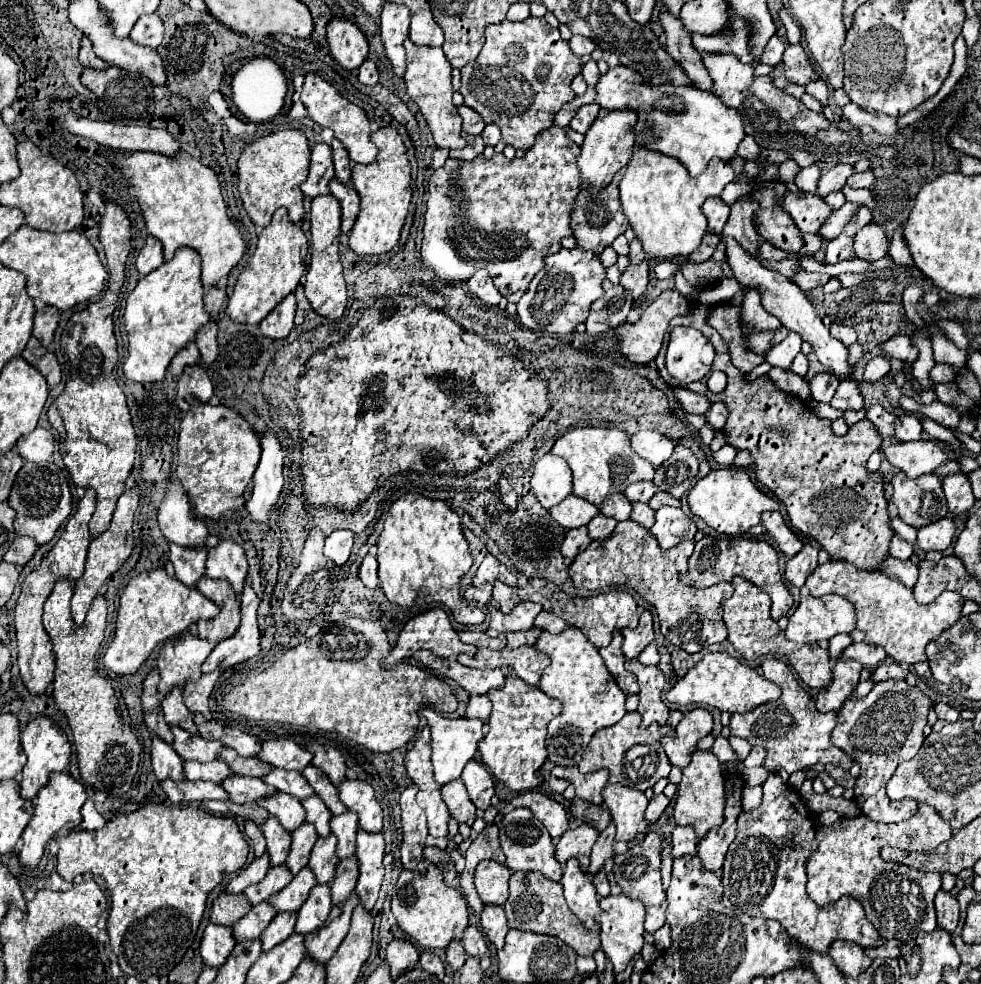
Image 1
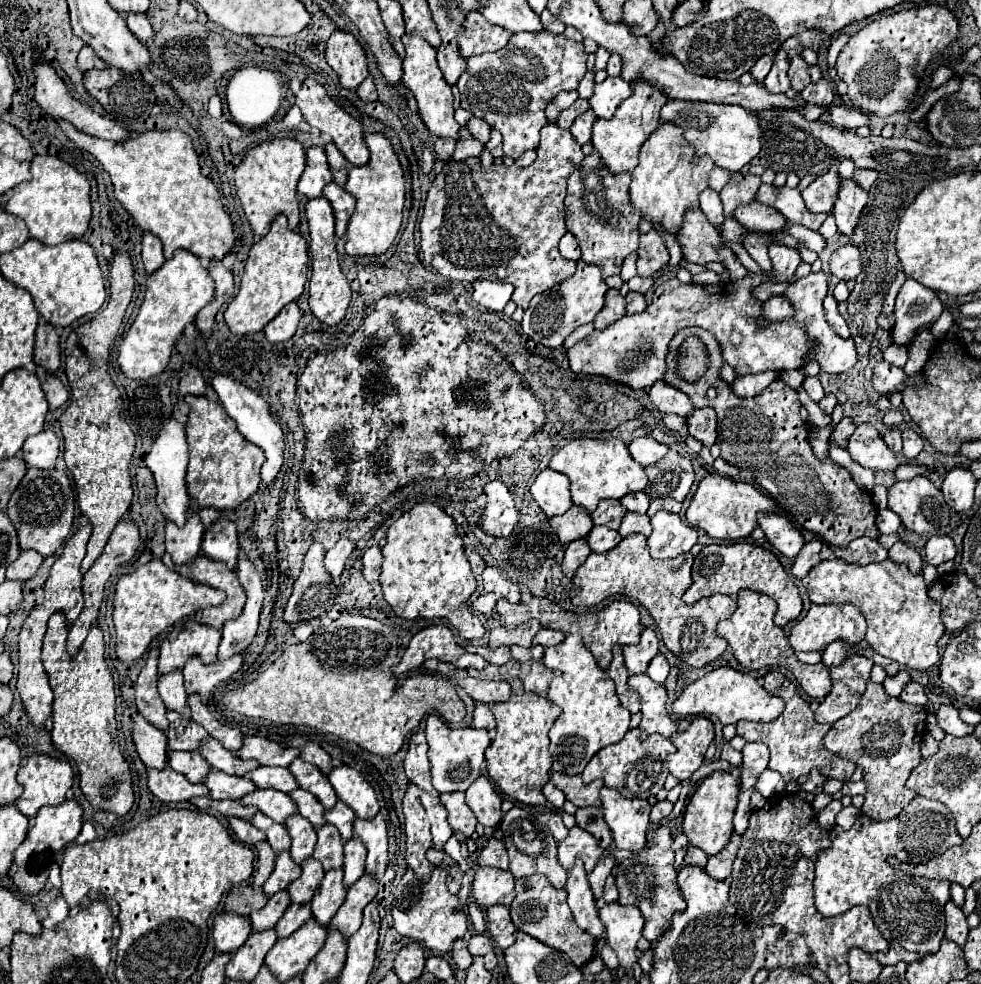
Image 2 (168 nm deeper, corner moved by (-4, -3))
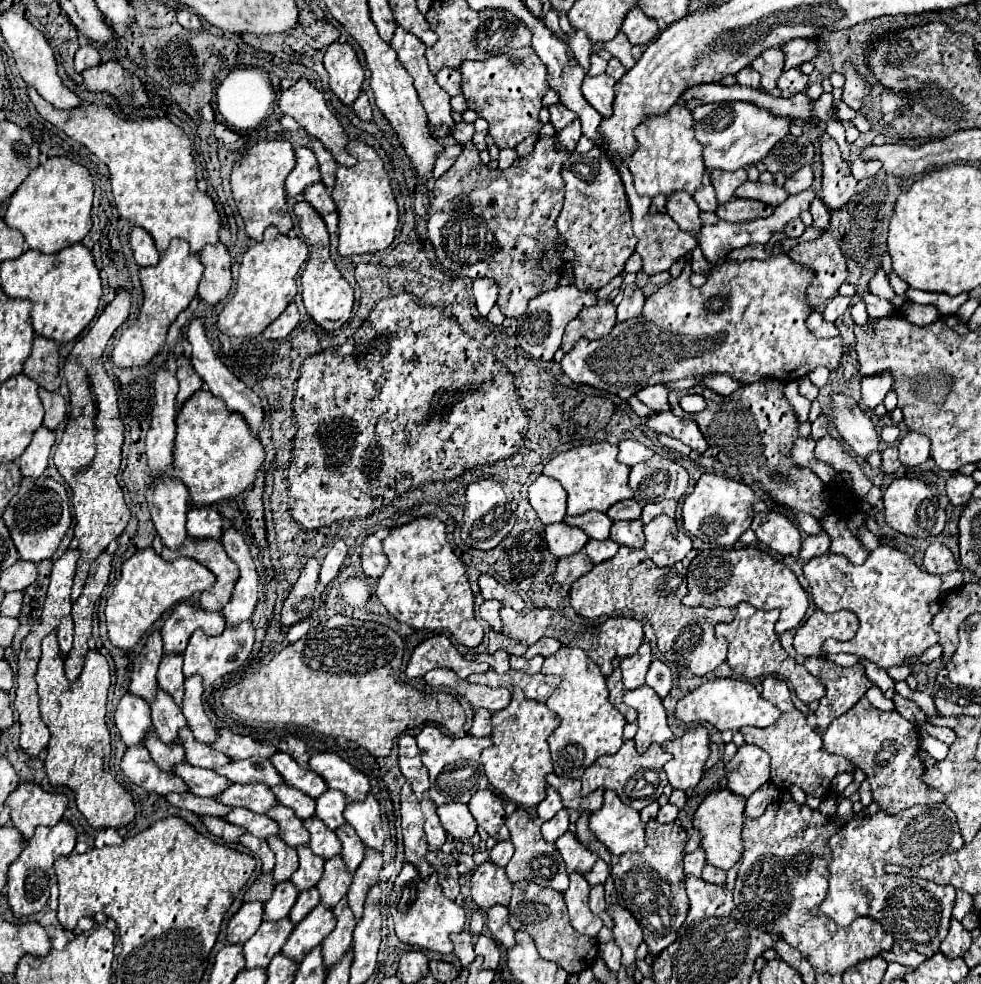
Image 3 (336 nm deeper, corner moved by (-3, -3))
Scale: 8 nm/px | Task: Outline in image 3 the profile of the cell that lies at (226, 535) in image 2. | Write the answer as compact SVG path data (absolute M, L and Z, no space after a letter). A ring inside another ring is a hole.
M189 508L187 534L195 540L221 540L223 520L217 510L209 508Z

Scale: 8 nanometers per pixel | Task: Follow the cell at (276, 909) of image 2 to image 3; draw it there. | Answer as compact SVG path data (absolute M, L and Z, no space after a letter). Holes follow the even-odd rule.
M281 882L275 886L275 892L269 902L265 902L263 908L263 918L265 920L281 920L289 914L297 900L297 888L291 882Z

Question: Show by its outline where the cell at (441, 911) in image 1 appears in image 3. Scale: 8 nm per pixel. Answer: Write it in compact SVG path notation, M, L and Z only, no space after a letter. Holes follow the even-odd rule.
M403 864L403 870L393 884L393 892L389 896L389 912L393 916L395 932L401 942L439 954L451 954L453 944L449 936L461 932L467 920L465 910L443 894L437 882L437 874L433 872L429 880L423 880L411 864Z

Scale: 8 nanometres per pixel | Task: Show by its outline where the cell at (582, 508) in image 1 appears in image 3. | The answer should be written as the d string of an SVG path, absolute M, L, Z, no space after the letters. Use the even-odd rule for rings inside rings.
M567 522L549 524L545 528L545 538L547 538L549 550L557 558L563 558L563 556L569 556L573 552L579 552L585 546L585 542L589 540L589 536L581 528L573 528Z

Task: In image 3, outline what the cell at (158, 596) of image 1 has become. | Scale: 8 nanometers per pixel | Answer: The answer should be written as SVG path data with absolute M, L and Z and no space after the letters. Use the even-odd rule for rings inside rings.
M151 548L135 552L123 564L121 578L113 588L113 594L107 598L105 620L111 644L121 650L131 650L169 608L175 608L177 604L189 600L191 596L209 590L213 584L215 574L197 560L177 558L173 562L165 562Z

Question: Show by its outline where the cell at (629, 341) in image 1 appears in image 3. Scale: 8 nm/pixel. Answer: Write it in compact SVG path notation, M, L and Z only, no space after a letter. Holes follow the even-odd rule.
M777 254L777 256L771 256L767 260L745 260L745 262L729 262L729 264L723 264L719 268L713 270L713 274L707 278L707 282L701 286L701 288L695 288L691 286L689 282L689 276L691 276L691 268L687 266L679 278L667 282L665 286L661 286L655 294L651 294L647 300L645 300L645 308L643 308L643 314L637 316L633 320L633 324L629 324L629 320L625 322L619 322L611 334L599 338L599 340L589 340L589 338L583 338L583 340L577 340L577 344L571 348L571 352L567 352L561 360L561 368L563 372L573 380L573 382L579 382L579 384L589 384L593 388L599 388L599 390L605 390L609 394L615 394L619 396L621 400L627 400L631 394L637 394L641 388L645 386L651 386L651 384L669 384L673 380L681 380L681 378L691 378L691 376L697 376L697 374L707 374L707 372L725 372L729 374L731 378L735 380L741 380L743 384L751 384L751 382L757 382L761 378L777 378L777 380L783 380L783 382L791 382L791 380L799 380L801 376L809 374L813 368L817 366L825 366L829 370L835 370L843 358L843 338L831 338L831 340L823 340L823 338L815 338L807 326L805 326L805 320L809 318L809 314L813 312L813 306L809 304L807 300L807 288L813 284L815 280L815 272L807 266L801 266L797 262L793 262L787 254ZM711 298L725 298L725 304L721 310L711 310L709 308L709 300Z

